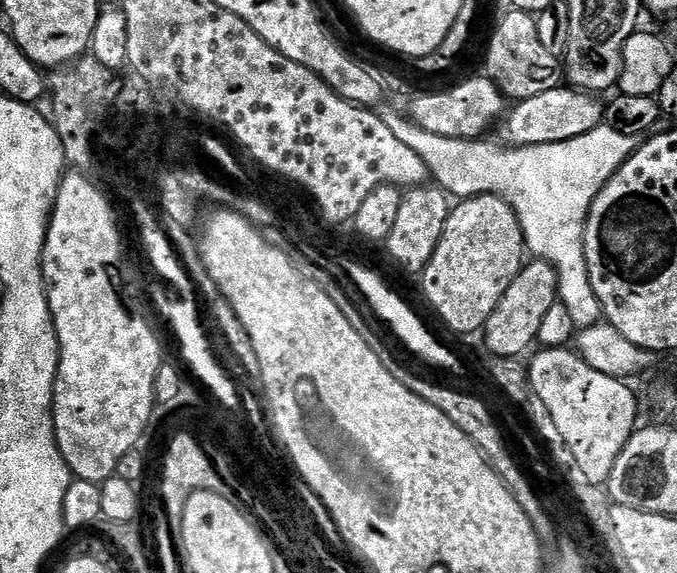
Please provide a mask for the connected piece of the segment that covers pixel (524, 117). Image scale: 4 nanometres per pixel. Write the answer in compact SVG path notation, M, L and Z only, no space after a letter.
M561 86L554 90L546 90L546 94L534 94L534 98L513 103L499 121L498 140L499 143L514 148L566 142L570 138L578 138L601 127L603 119L604 104L599 95L582 92L571 86Z

